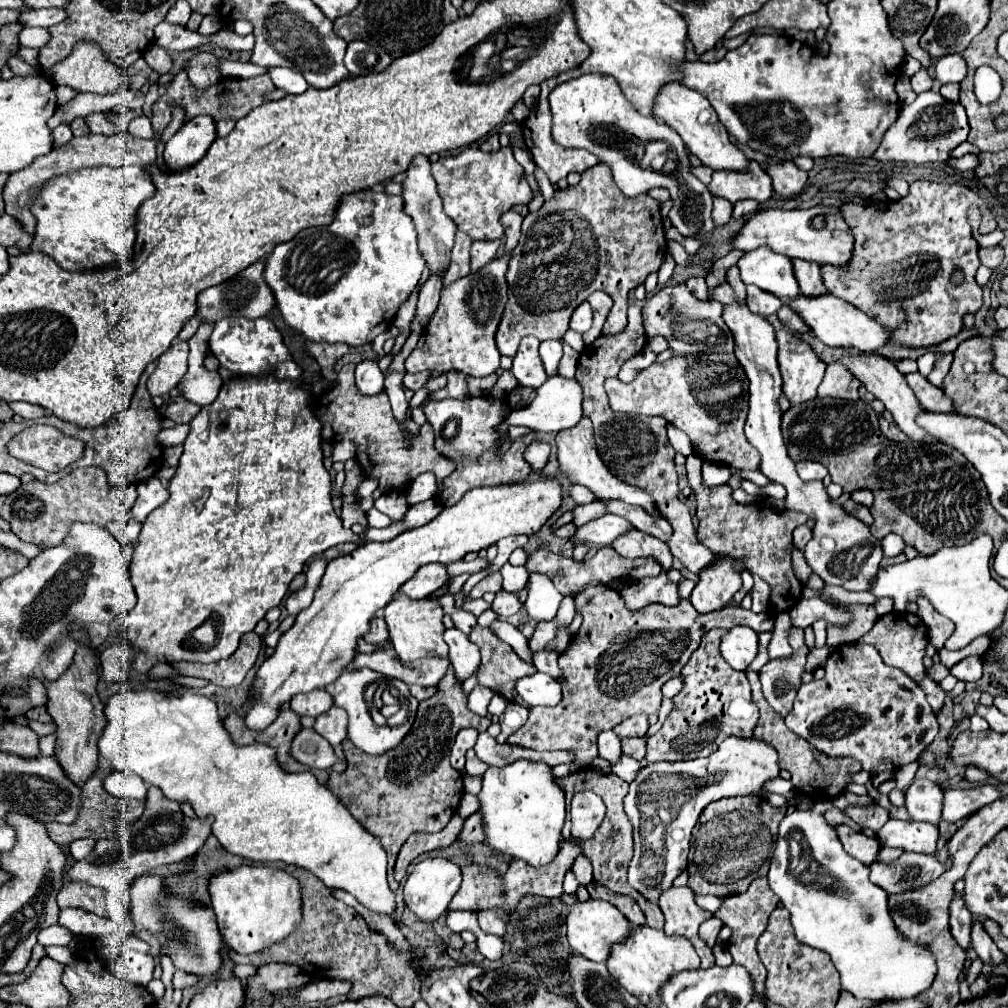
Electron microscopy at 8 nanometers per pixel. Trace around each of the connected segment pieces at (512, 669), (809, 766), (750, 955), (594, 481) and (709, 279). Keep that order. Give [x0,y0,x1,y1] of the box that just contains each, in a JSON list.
[[470,625,536,703],[748,671,862,799],[714,877,778,999],[556,415,656,513],[706,259,726,299]]

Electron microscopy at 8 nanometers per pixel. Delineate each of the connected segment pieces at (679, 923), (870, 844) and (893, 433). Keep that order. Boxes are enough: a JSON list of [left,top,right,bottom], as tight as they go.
[[658,887,714,967],[834,825,880,865],[880,415,908,441]]

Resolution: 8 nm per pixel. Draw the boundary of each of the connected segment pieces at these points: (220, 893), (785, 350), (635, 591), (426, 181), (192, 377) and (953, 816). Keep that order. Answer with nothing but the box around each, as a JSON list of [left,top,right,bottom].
[[208,865,302,955],[778,331,826,405],[620,569,680,609],[402,155,458,275],[182,321,224,407],[942,785,1000,823]]

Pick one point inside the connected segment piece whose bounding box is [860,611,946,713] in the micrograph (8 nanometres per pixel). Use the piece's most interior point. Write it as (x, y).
(901, 638)

